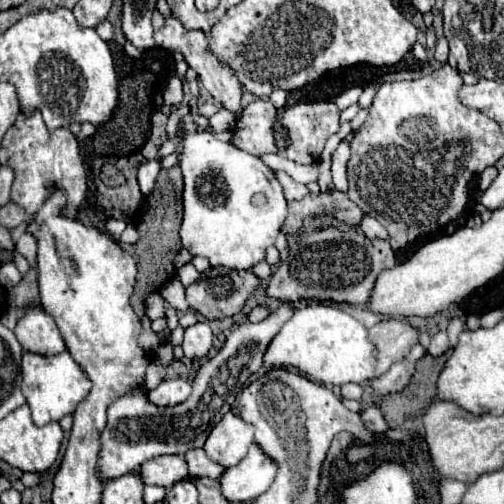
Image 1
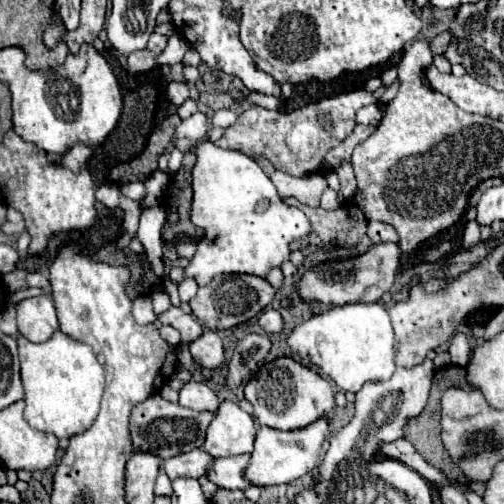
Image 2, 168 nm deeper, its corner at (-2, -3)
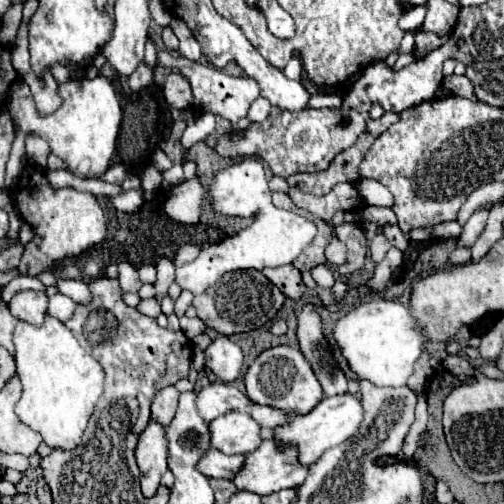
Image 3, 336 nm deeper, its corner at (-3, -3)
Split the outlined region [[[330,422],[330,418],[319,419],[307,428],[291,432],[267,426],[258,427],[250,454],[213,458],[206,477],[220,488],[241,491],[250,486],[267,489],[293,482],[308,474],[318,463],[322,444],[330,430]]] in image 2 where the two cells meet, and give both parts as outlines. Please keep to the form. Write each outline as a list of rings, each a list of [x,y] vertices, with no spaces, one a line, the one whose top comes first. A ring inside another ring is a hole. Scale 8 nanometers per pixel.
[[[330,418],[319,419],[307,428],[291,432],[283,432],[267,426],[258,427],[254,448],[250,452],[249,463],[244,471],[245,480],[249,481],[251,487],[267,489],[293,482],[308,474],[318,463],[322,444],[330,430],[330,422]]]
[[[250,454],[213,458],[206,477],[220,488],[245,491],[250,488],[244,477],[249,459]]]

